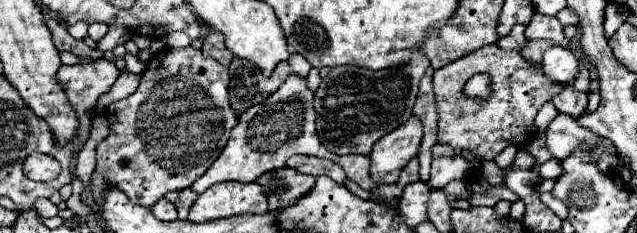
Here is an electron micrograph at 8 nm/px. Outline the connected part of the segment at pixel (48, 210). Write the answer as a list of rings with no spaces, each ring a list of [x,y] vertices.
[[[38,199],[34,203],[34,209],[42,215],[42,217],[56,217],[58,215],[58,207],[50,201],[50,199]]]

